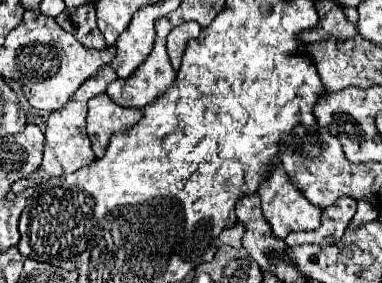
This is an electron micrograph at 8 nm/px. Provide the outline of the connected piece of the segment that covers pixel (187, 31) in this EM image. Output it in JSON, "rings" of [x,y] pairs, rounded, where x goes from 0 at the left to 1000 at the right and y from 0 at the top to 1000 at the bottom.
{"rings":[[[484,78],[463,99],[453,99],[437,127],[437,177],[442,177],[442,205],[448,205],[448,226],[458,247],[469,247],[474,233],[474,205],[484,191],[484,170],[490,170],[490,148],[516,127],[526,113],[526,92],[516,78]]]}

